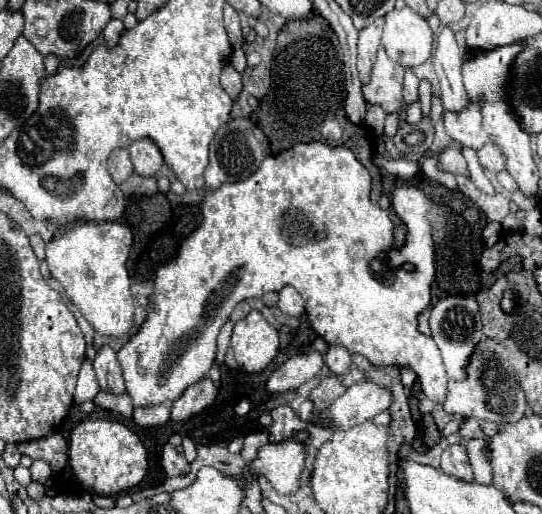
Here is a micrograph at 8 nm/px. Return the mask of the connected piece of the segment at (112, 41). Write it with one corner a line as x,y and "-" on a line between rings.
109,20
109,24
103,30
103,40
105,40
105,48
115,48
119,38
123,34
123,22
121,20

